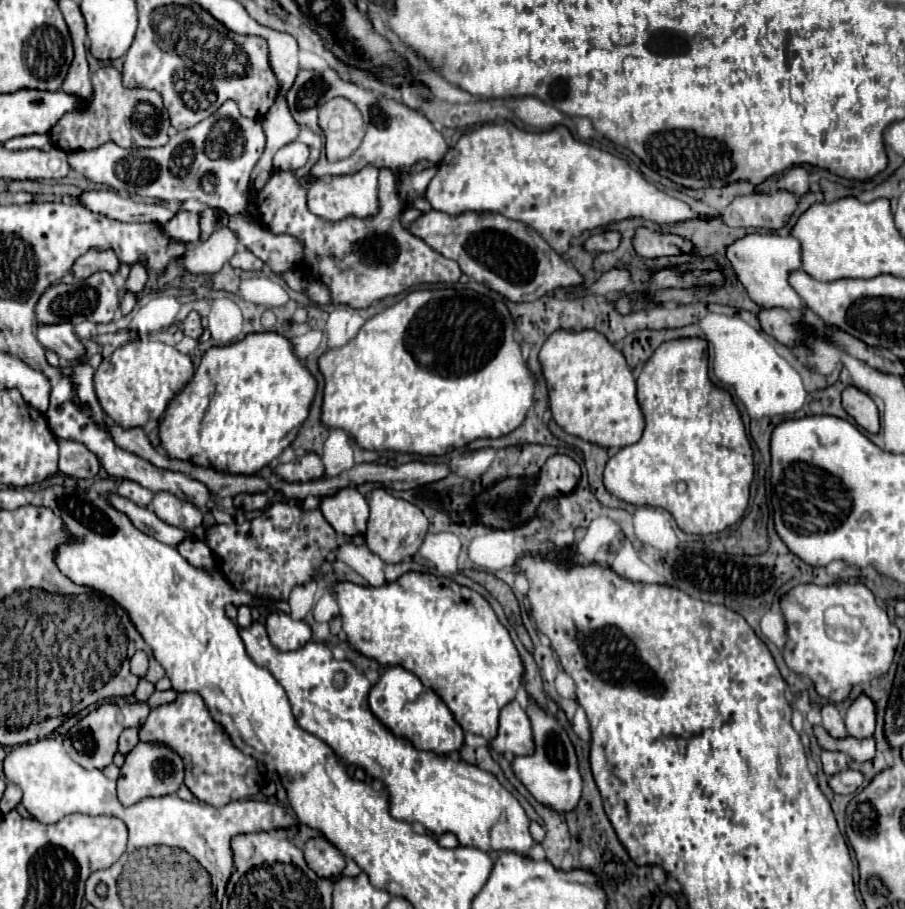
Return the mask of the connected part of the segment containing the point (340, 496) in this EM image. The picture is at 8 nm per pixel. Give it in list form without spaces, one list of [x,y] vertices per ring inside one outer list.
[[[340,488],[336,496],[324,496],[324,500],[320,500],[320,510],[338,534],[354,536],[366,530],[368,504],[356,488]]]

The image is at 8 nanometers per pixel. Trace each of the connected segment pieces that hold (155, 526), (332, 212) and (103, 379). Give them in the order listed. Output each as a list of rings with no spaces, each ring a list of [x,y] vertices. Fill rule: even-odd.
[[[110,492],[106,498],[118,512],[124,512],[140,532],[144,532],[164,544],[170,544],[170,546],[176,546],[178,542],[182,542],[186,538],[186,530],[166,524],[152,512],[152,508],[148,508],[148,506],[140,508],[138,504],[132,504],[132,500],[128,500],[116,492]]]
[[[364,166],[360,172],[348,176],[330,176],[330,178],[316,180],[308,190],[308,208],[312,214],[328,222],[340,222],[348,216],[356,216],[356,218],[376,216],[376,212],[380,212],[378,168]]]
[[[128,342],[106,356],[96,374],[94,388],[106,416],[124,424],[124,428],[144,426],[148,420],[160,420],[170,400],[192,380],[194,366],[190,358],[164,342]]]

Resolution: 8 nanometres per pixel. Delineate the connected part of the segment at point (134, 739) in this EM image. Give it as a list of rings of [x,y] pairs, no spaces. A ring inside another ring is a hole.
[[[126,728],[126,730],[120,734],[118,750],[120,750],[122,754],[128,754],[136,744],[138,744],[138,728]]]

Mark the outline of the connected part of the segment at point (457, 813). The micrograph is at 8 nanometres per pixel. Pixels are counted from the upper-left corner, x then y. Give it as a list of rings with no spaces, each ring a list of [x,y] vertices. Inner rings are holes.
[[[254,622],[248,630],[240,630],[240,634],[250,658],[270,670],[284,686],[296,722],[306,732],[324,740],[342,762],[362,766],[370,776],[386,784],[390,792],[390,812],[396,820],[420,822],[434,836],[452,832],[460,840],[460,846],[472,846],[484,852],[512,850],[526,854],[534,844],[524,808],[494,774],[464,760],[418,750],[408,738],[392,734],[366,706],[370,682],[350,660],[332,658],[324,642],[308,642],[294,652],[280,652],[272,646],[265,625],[260,622]],[[338,670],[348,674],[348,682],[342,690],[334,690],[332,686],[332,678]]]

